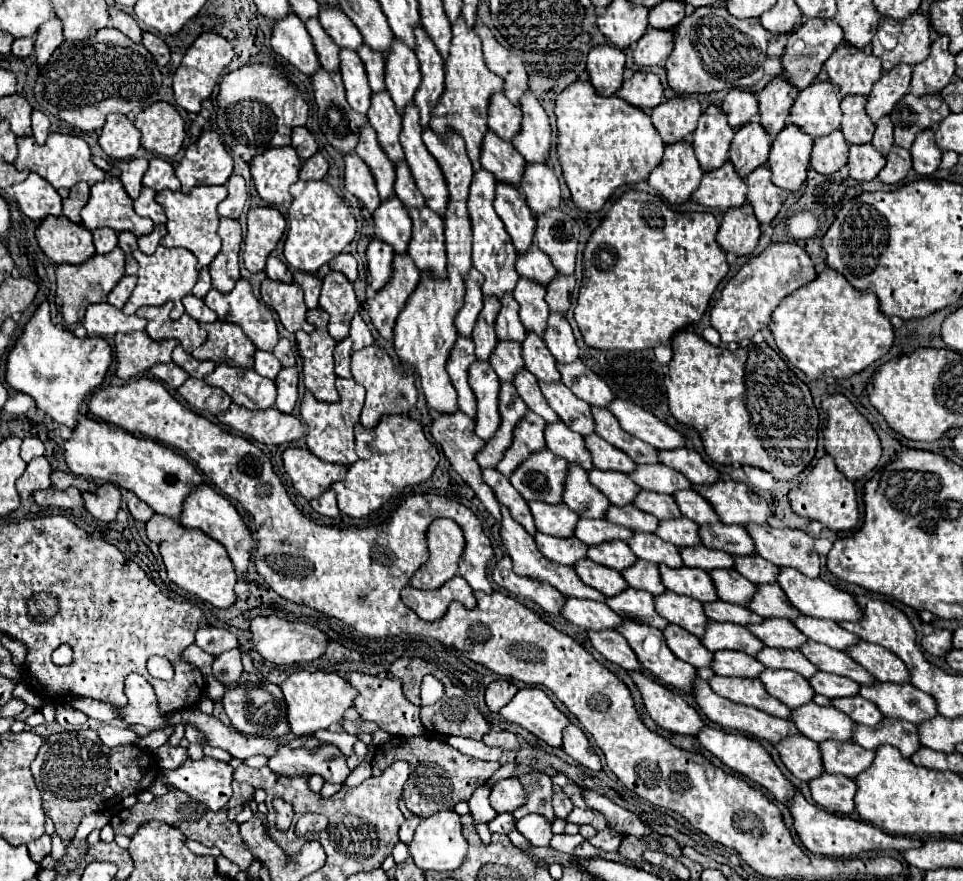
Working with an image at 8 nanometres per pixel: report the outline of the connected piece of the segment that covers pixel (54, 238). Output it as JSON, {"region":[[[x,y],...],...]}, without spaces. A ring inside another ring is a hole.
{"region":[[[67,217],[43,219],[35,231],[35,237],[43,253],[57,265],[79,265],[95,255],[91,231],[69,221]]]}

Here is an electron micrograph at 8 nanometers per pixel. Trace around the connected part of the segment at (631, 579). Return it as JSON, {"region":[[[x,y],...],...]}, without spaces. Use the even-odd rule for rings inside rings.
{"region":[[[639,559],[637,565],[631,565],[629,569],[625,569],[623,577],[629,583],[629,587],[649,591],[653,597],[659,597],[661,593],[667,591],[665,585],[661,583],[659,567],[649,563],[649,561],[643,561],[643,559]]]}

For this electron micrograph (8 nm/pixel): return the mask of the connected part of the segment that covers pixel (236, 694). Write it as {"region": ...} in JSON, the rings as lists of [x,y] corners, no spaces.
{"region":[[[257,683],[257,687],[251,687],[249,691],[235,691],[233,687],[227,689],[227,693],[223,697],[223,709],[225,709],[227,717],[231,719],[233,727],[239,729],[243,735],[279,739],[279,737],[285,737],[291,733],[283,693],[273,683]]]}

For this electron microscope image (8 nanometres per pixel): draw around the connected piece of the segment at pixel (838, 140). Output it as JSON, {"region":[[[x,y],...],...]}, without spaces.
{"region":[[[837,129],[825,137],[815,139],[811,153],[811,167],[823,175],[839,171],[847,163],[849,145],[843,139],[843,133]]]}

